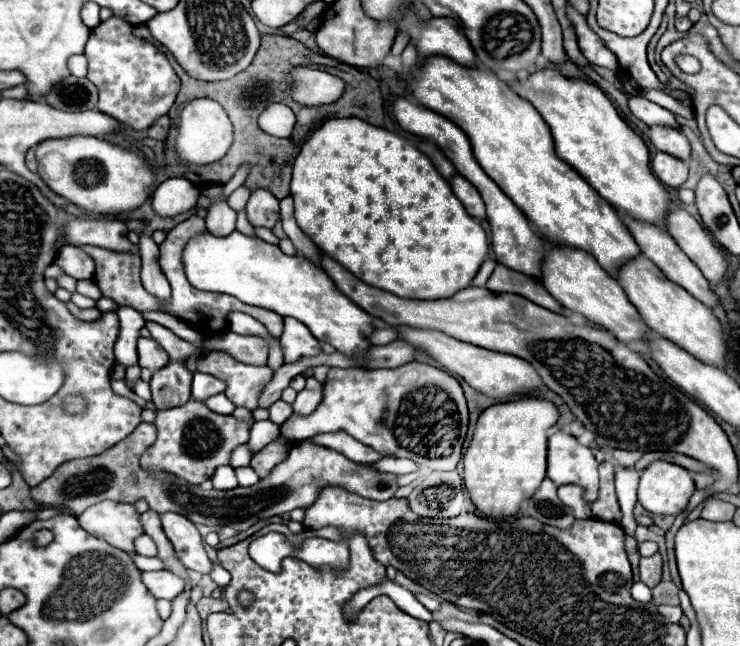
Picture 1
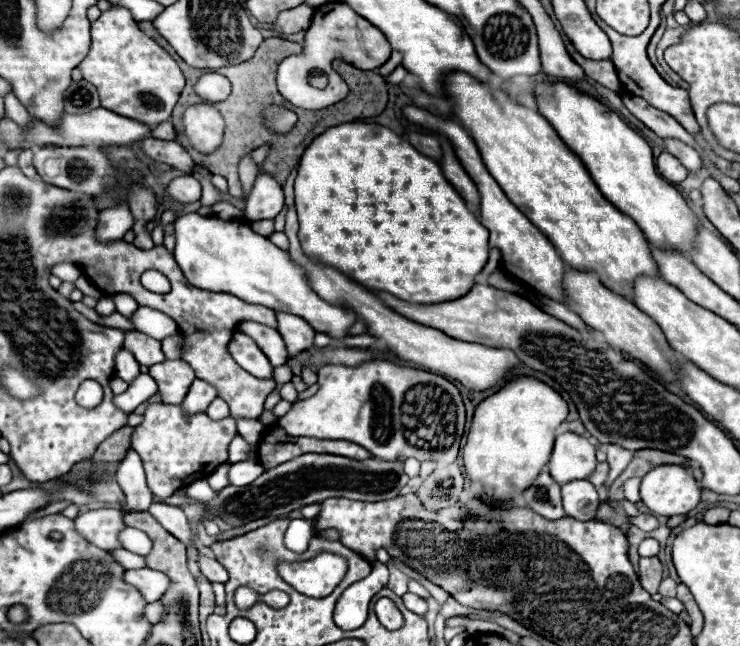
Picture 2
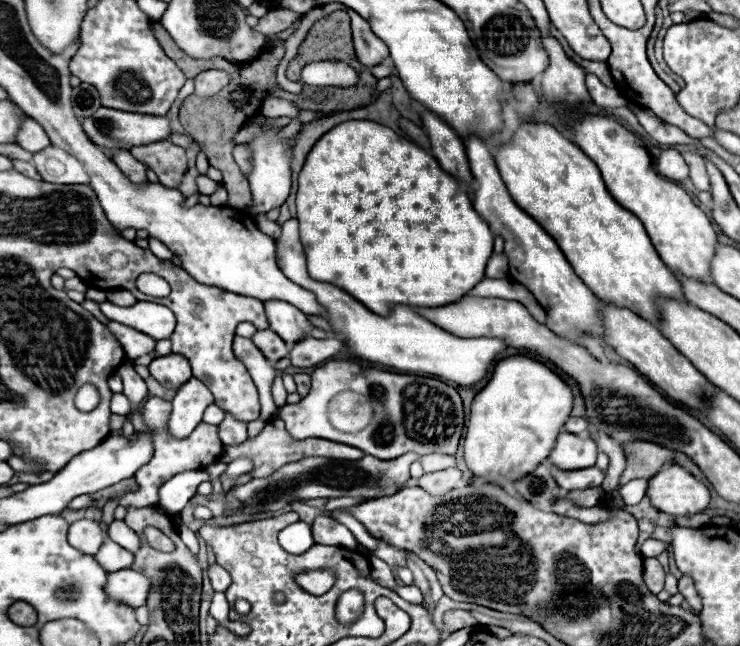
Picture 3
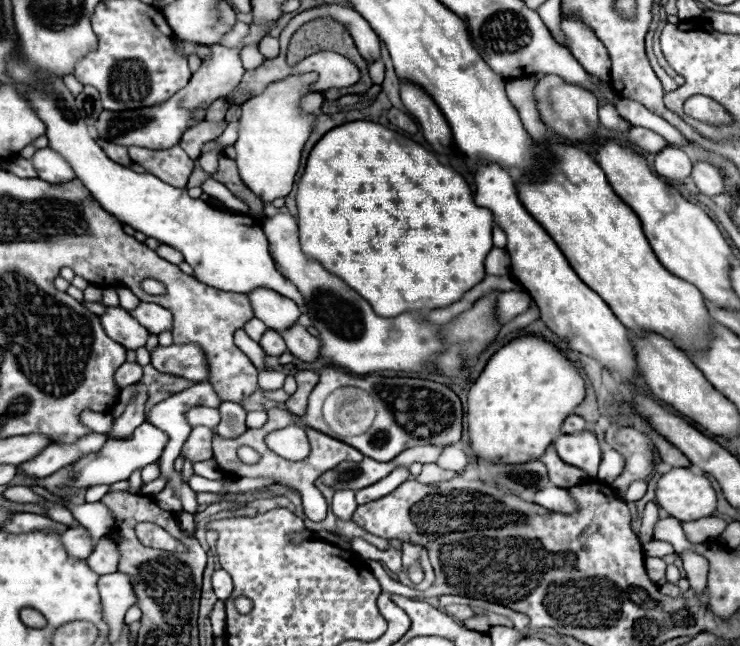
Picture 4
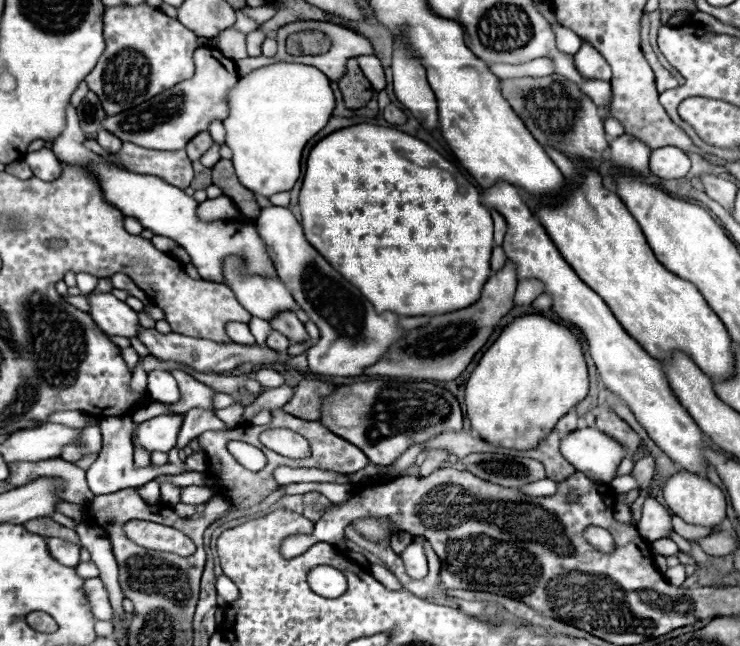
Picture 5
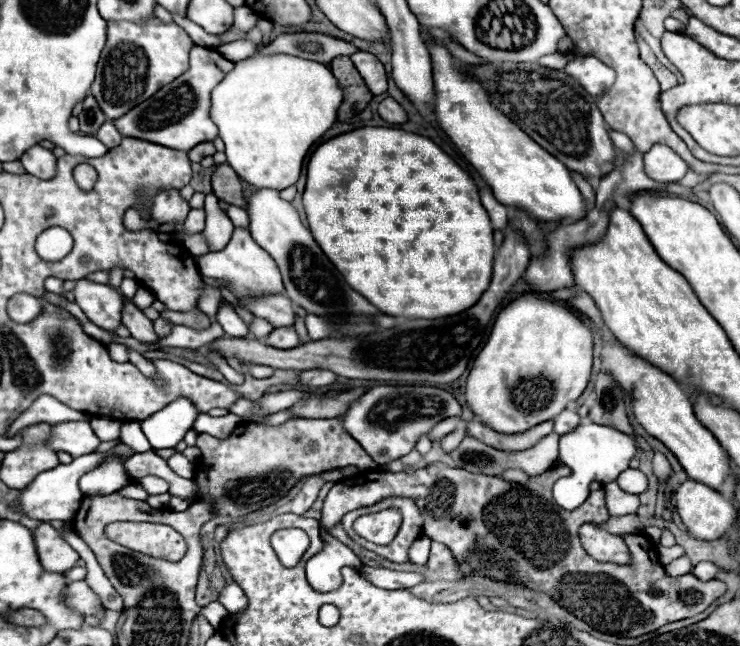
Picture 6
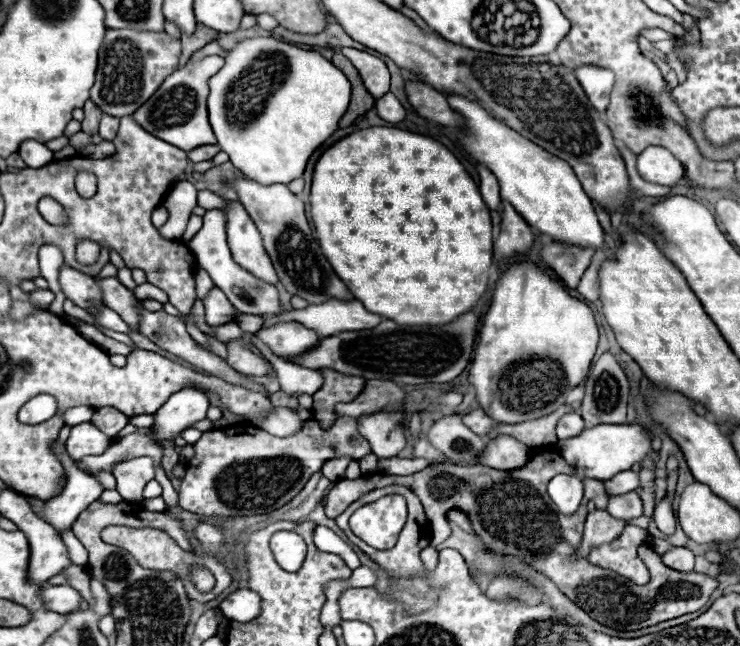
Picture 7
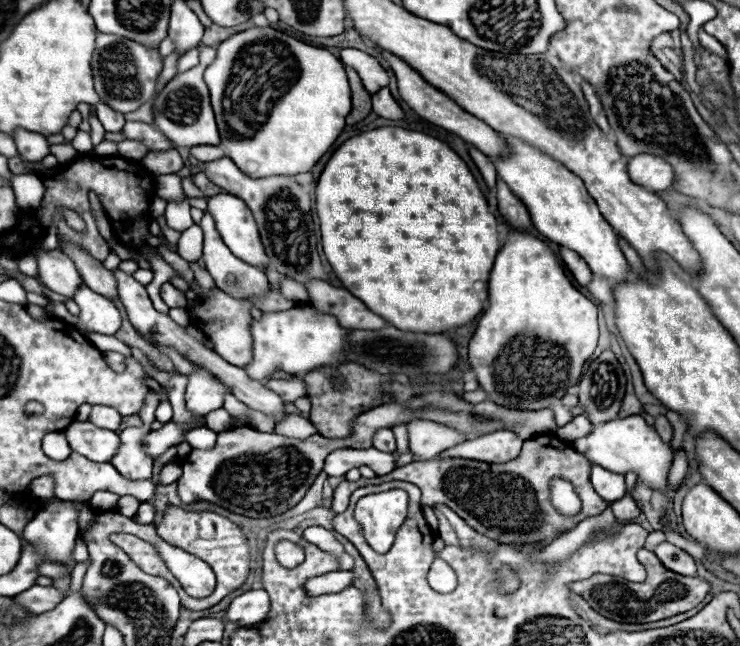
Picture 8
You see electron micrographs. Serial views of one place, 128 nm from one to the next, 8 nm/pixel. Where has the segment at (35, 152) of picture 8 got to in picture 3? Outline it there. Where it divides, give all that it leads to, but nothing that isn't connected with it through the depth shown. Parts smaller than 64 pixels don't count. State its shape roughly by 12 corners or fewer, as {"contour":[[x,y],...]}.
{"contour":[[48,146],[32,162],[44,182],[90,184],[72,154]]}

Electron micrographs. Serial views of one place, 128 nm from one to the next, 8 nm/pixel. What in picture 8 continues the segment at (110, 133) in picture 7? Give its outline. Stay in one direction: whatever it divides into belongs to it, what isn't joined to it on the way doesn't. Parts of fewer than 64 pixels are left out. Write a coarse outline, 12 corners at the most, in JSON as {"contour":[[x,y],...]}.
{"contour":[[98,104],[98,120],[106,132],[120,132],[124,114]]}

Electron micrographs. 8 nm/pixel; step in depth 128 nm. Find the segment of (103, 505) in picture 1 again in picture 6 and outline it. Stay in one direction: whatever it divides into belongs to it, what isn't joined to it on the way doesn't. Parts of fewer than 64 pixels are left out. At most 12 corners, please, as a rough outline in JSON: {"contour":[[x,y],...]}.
{"contour":[[48,522],[34,530],[44,570],[66,572],[80,560]]}

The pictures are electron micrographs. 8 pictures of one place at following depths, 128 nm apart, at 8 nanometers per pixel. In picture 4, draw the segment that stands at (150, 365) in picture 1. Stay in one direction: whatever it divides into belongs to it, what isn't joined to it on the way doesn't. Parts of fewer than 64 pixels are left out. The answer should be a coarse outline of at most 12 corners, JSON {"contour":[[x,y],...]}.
{"contour":[[128,310],[100,316],[106,334],[126,350],[146,344],[148,332]]}

